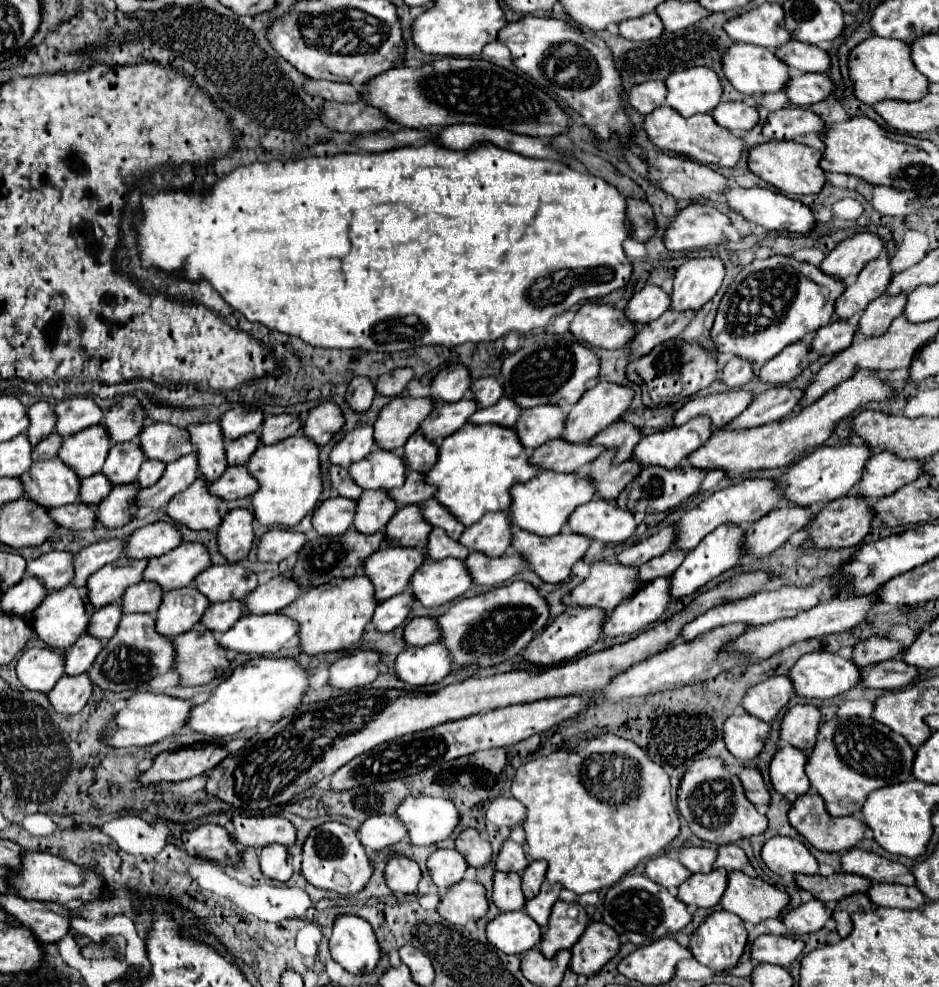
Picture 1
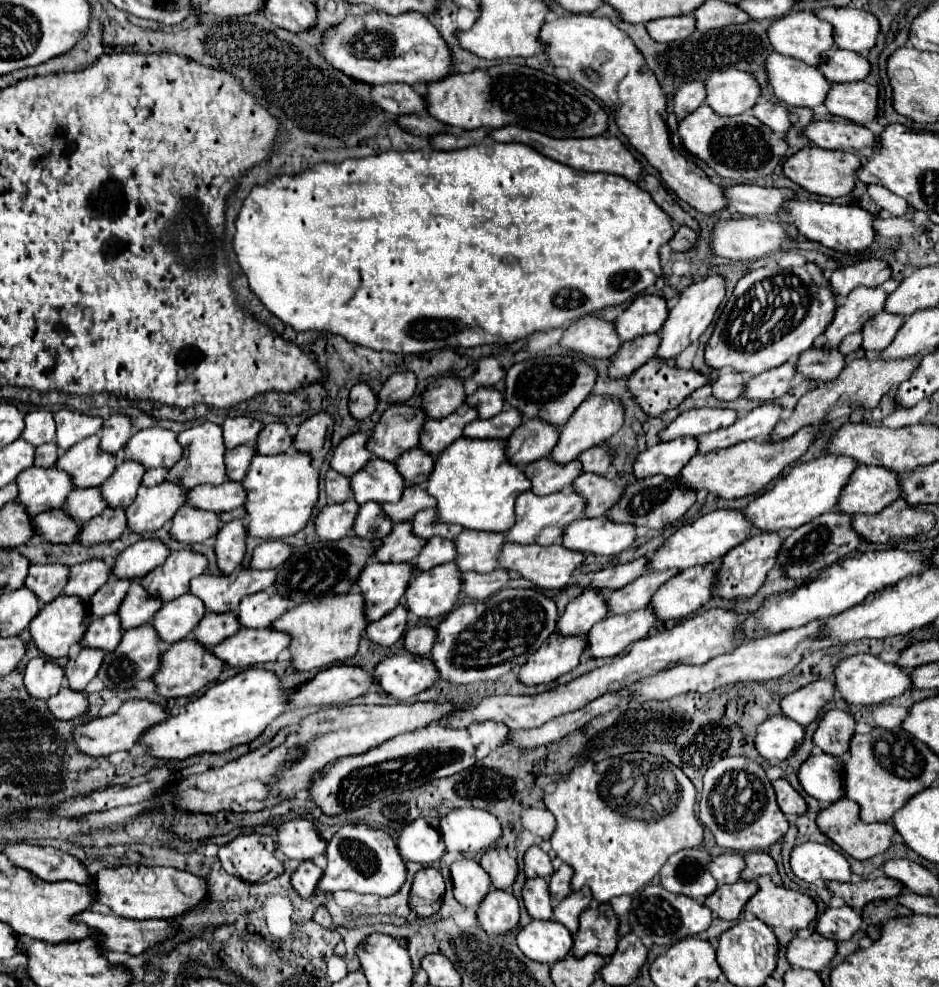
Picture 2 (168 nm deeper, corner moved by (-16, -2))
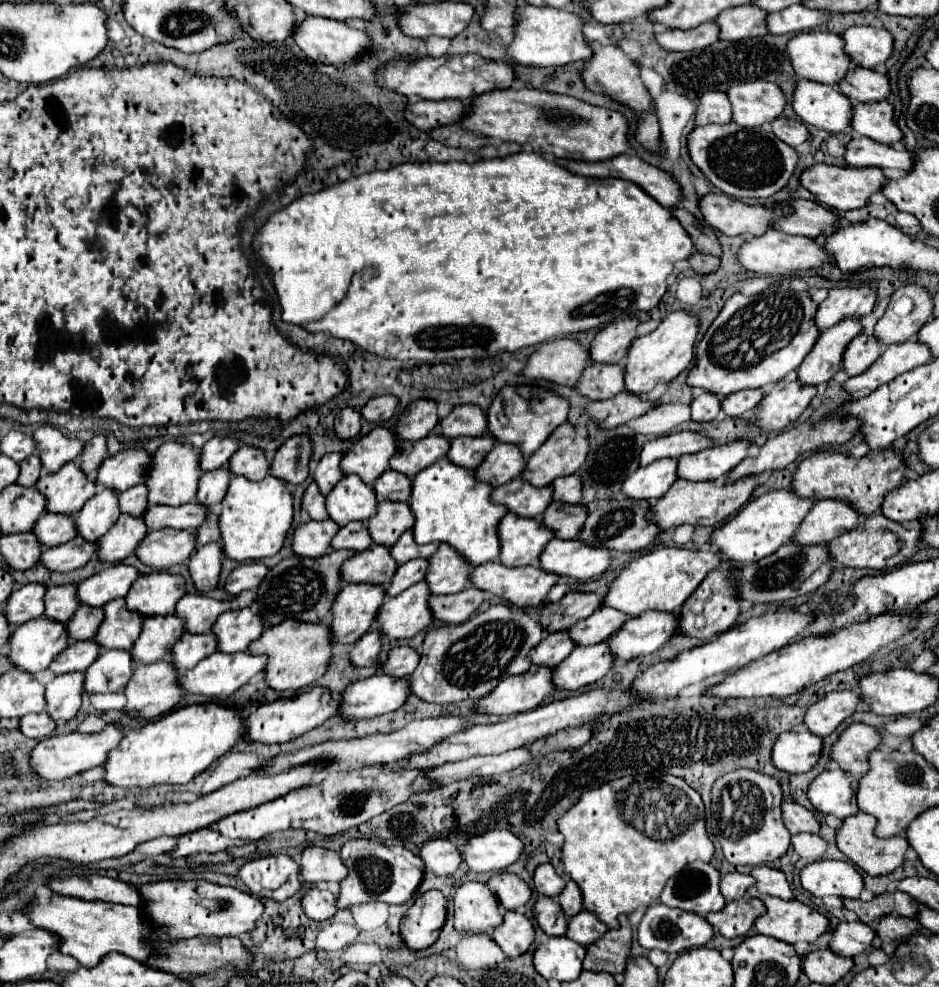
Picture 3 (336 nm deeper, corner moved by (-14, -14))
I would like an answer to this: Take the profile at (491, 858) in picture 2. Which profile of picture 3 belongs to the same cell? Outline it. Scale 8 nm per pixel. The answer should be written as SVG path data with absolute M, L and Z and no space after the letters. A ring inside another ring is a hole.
M510 872L494 874L488 882L488 888L500 900L500 906L504 910L516 910L516 908L524 906L532 896L530 886L520 876L510 874Z

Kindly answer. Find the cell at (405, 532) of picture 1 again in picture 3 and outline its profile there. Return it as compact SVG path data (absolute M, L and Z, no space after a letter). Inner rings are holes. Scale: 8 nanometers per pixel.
M370 546L362 552L356 552L352 558L348 558L342 564L340 576L342 582L386 586L386 582L390 582L396 568L398 564L392 560L386 546Z

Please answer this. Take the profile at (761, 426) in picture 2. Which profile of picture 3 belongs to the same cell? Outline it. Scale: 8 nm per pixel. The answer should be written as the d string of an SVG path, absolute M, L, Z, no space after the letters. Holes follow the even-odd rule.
M736 440L726 446L712 446L698 454L688 454L678 458L678 478L704 482L704 480L720 480L724 478L738 462L746 458L748 442Z

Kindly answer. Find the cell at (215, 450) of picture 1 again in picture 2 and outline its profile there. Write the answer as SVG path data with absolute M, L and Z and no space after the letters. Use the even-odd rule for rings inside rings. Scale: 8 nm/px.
M204 422L204 424L192 426L178 434L178 442L184 448L184 456L174 468L170 468L168 480L180 482L186 488L192 488L198 484L216 484L218 486L226 480L226 464L224 464L226 448L224 448L224 438L222 438L222 428L218 424Z

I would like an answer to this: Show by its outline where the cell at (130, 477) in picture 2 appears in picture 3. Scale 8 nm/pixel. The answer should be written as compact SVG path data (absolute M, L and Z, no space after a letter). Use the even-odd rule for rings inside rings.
M102 490L94 494L84 508L80 508L74 516L76 536L84 538L86 542L98 542L102 534L114 524L118 518L118 494L110 494L110 490Z

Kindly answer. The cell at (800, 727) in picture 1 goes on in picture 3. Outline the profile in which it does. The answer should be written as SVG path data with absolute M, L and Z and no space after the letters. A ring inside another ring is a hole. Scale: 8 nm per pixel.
M852 724L840 736L832 748L832 760L840 764L842 770L850 772L854 778L862 778L868 772L868 756L880 746L880 732L866 724Z

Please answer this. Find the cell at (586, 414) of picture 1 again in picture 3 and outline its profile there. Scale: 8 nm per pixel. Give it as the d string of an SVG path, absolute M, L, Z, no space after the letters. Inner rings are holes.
M568 422L558 426L548 440L526 460L522 480L542 488L558 476L574 474L588 456L588 438L580 438Z

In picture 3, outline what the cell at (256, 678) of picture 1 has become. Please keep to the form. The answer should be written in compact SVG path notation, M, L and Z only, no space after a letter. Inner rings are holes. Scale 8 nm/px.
M192 704L182 706L178 710L168 712L160 720L148 722L138 730L130 730L122 742L110 750L104 768L104 782L118 786L118 788L152 788L158 784L188 784L194 776L204 772L214 760L224 756L228 750L234 748L236 740L244 736L244 716L238 708L224 708L218 704Z

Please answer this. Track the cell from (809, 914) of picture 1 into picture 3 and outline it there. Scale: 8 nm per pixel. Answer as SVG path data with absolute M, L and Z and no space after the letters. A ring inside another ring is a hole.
M840 922L830 940L830 950L838 956L858 956L872 946L876 932L864 922Z

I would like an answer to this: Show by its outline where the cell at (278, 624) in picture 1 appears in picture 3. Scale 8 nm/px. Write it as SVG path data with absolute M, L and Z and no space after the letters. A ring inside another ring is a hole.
M214 652L212 656L200 660L194 668L178 674L178 684L188 694L200 694L200 696L222 700L222 698L232 696L252 676L260 674L264 670L264 664L266 664L266 656L250 656L248 652L238 652L238 654L216 654Z

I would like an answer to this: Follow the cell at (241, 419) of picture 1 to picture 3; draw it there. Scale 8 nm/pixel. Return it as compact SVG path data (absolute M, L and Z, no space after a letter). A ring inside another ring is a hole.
M214 436L200 450L200 470L210 472L210 470L224 466L230 460L230 454L234 454L236 448L238 448L236 440L232 440L228 436L224 436L224 438Z

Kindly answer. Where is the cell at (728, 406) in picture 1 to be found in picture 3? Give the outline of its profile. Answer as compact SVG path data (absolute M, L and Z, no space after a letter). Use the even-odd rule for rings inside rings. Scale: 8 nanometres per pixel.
M678 432L670 436L662 436L644 444L640 452L640 466L648 466L654 460L662 458L680 458L684 454L696 454L706 450L712 442L698 432Z

